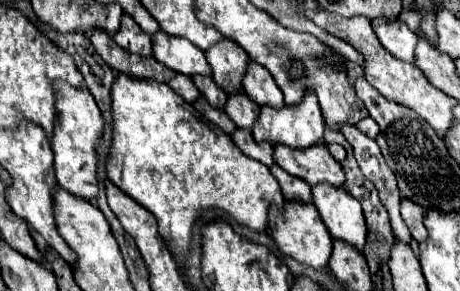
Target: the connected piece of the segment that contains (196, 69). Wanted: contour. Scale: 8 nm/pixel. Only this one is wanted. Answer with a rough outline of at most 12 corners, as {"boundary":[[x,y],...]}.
{"boundary":[[153,36],[153,56],[187,76],[211,74],[203,50],[189,40]]}

